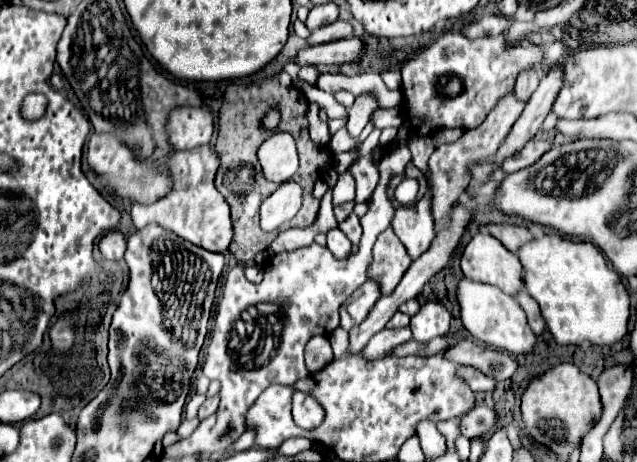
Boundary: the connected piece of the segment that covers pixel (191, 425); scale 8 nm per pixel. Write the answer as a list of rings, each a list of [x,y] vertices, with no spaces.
[[[197,417],[191,420],[183,420],[177,430],[177,434],[179,435],[180,439],[188,438],[198,427],[199,422],[200,421]]]

